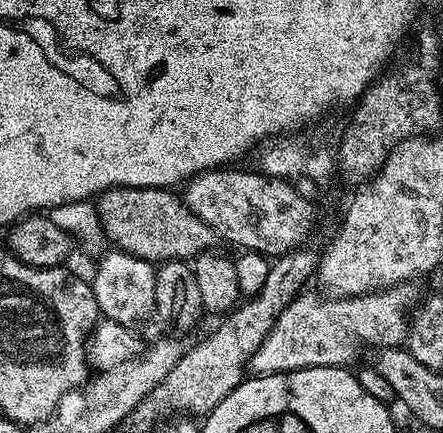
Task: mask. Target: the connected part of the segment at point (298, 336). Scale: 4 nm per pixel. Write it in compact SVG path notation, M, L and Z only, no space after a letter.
M411 286L384 287L349 298L324 298L300 294L282 310L269 334L251 357L254 373L281 374L307 367L346 367L355 358L355 339L376 349L399 346L406 337L407 309L412 307Z

